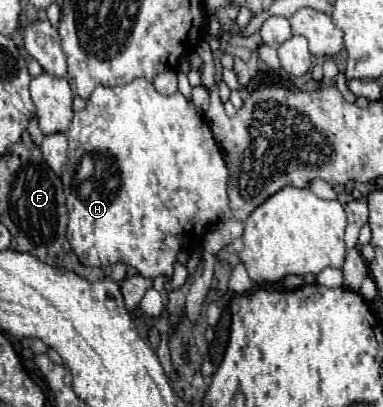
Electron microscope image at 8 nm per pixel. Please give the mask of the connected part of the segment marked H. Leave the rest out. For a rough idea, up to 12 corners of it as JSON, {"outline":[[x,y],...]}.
{"outline":[[97,86],[65,136],[85,266],[171,276],[229,208],[181,92]]}

